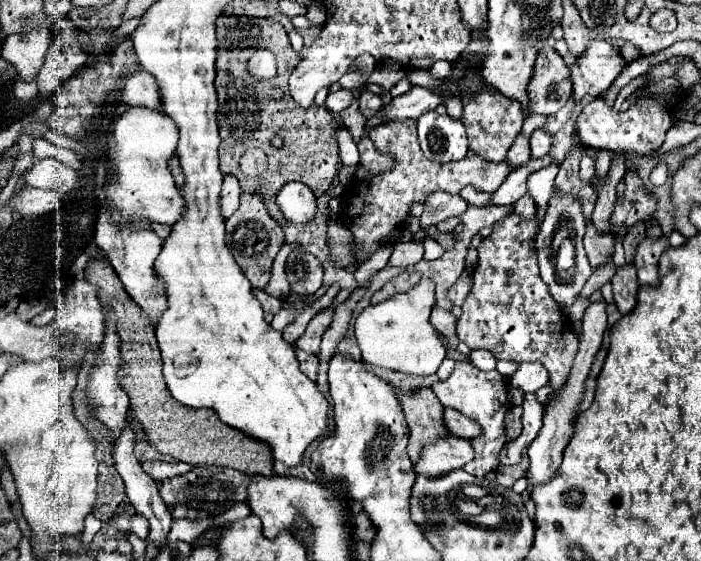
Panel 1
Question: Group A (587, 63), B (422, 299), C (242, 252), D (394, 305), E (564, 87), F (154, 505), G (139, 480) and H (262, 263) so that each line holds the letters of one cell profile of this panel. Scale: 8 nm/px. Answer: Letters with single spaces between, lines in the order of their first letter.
A
B D
C H
E
F G

